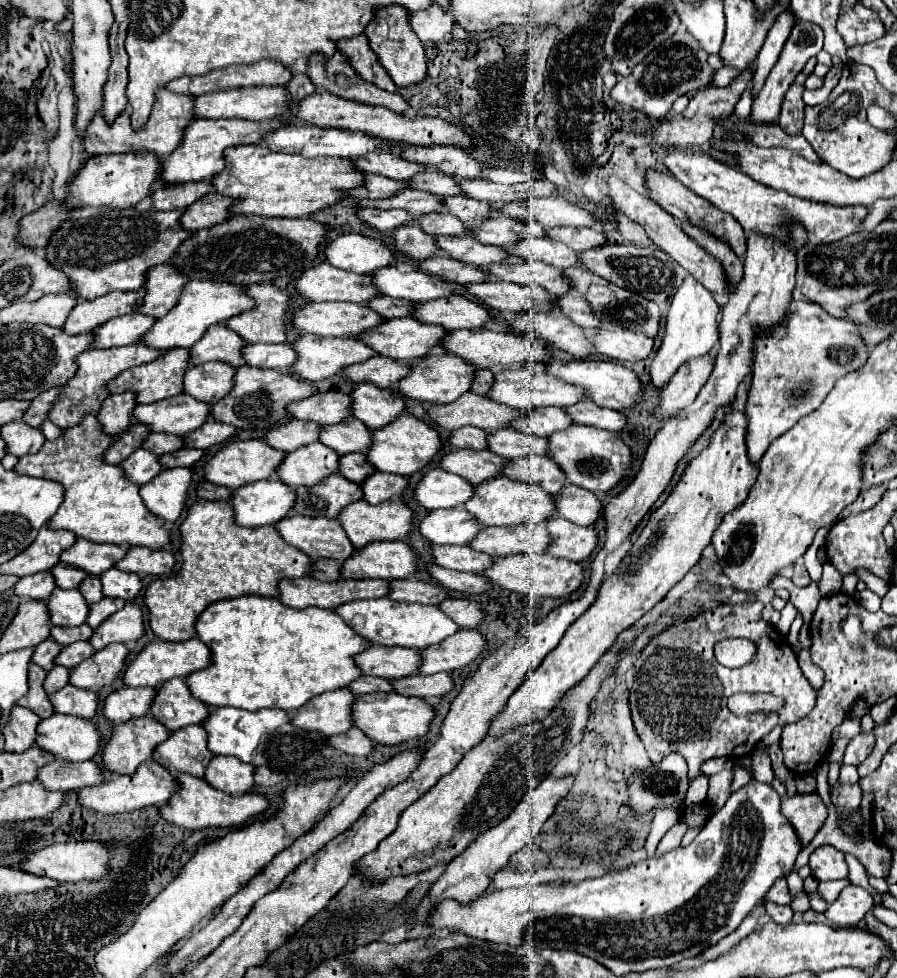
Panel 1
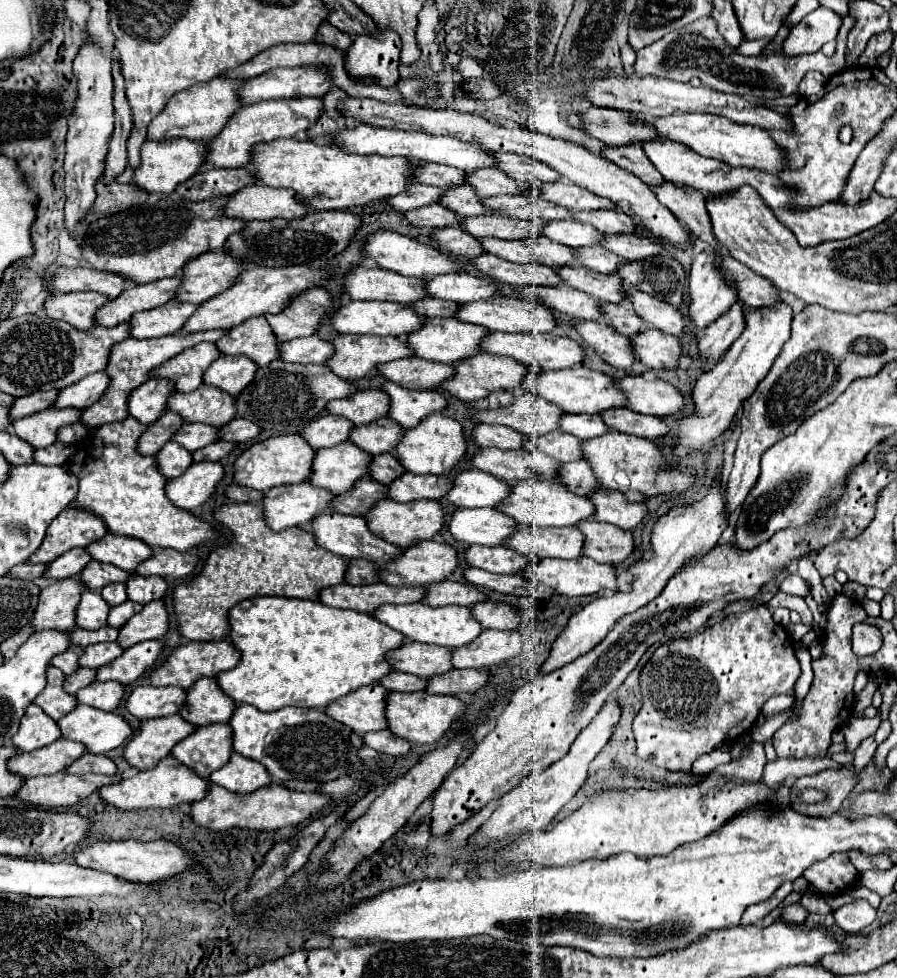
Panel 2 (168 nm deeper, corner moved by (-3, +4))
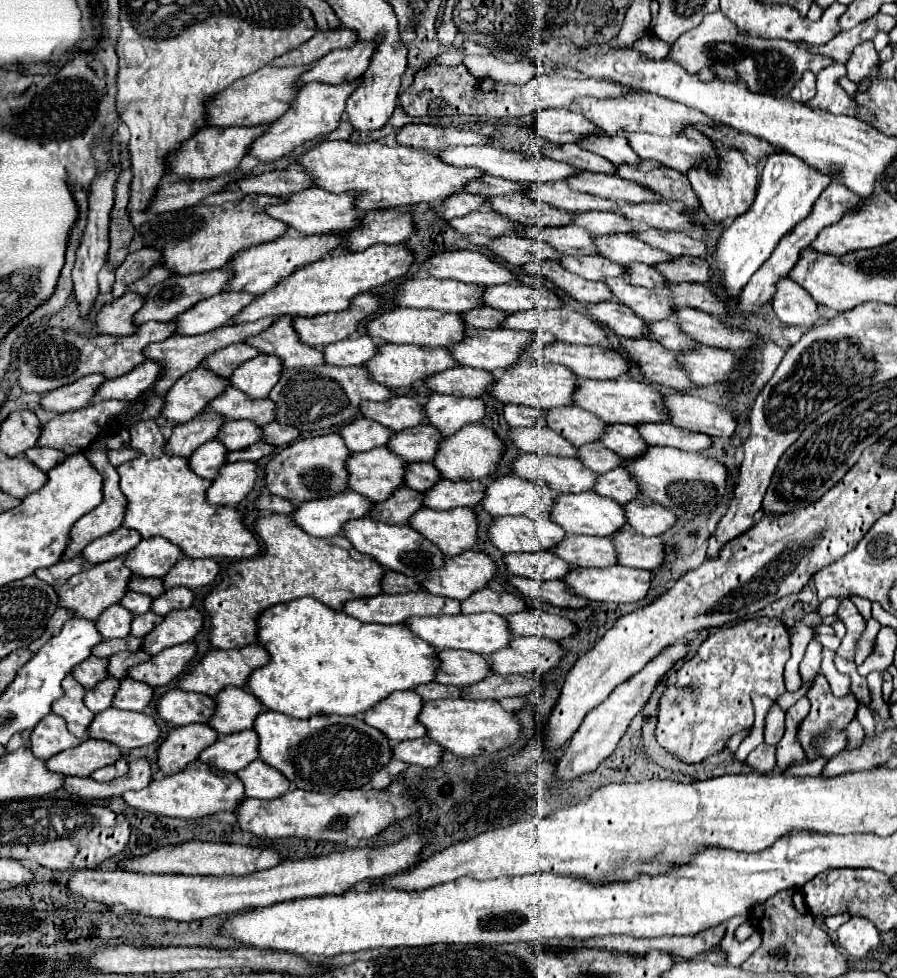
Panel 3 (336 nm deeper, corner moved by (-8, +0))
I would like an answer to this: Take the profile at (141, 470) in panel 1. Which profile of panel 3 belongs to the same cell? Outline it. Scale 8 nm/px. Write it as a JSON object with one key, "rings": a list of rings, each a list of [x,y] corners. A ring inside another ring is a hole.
{"rings":[[[208,441],[190,455],[190,467],[204,479],[214,479],[222,465],[226,465],[228,449],[220,441]]]}

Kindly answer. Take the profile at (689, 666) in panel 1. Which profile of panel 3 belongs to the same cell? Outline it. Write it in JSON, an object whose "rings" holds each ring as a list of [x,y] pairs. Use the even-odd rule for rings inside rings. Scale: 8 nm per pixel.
{"rings":[[[756,617],[756,619],[740,621],[736,625],[722,627],[722,631],[710,635],[700,645],[696,655],[678,669],[676,685],[664,691],[660,699],[658,727],[656,727],[658,743],[684,763],[700,763],[706,757],[722,751],[734,733],[754,725],[754,705],[750,699],[752,693],[762,693],[772,701],[776,701],[786,691],[784,665],[788,657],[790,657],[790,635],[786,625],[776,617],[772,619]]]}

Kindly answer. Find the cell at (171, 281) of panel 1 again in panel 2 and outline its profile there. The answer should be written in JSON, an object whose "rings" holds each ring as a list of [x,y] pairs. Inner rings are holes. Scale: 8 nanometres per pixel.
{"rings":[[[223,251],[201,253],[199,257],[191,259],[187,267],[183,267],[183,273],[179,275],[183,277],[183,285],[173,299],[199,305],[225,291],[241,271],[243,263],[225,255]]]}

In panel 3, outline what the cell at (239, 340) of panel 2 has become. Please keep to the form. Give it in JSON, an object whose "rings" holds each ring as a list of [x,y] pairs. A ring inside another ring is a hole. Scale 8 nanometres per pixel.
{"rings":[[[280,317],[276,325],[260,333],[258,337],[250,337],[248,345],[256,347],[260,353],[276,355],[284,365],[292,367],[316,367],[326,365],[324,353],[310,345],[304,345],[292,327],[290,317]]]}

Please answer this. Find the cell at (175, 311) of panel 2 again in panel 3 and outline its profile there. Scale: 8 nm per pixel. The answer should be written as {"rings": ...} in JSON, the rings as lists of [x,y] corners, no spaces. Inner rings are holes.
{"rings":[[[220,293],[218,297],[208,297],[174,319],[180,327],[178,335],[198,335],[224,327],[256,297],[252,293]]]}

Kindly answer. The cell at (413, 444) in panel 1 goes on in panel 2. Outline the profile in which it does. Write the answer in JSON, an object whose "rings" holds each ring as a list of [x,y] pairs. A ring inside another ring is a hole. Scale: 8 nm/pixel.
{"rings":[[[435,413],[431,417],[425,417],[423,423],[419,423],[415,429],[407,429],[403,433],[403,441],[391,451],[397,461],[411,473],[431,473],[431,475],[443,475],[451,471],[457,461],[465,453],[465,439],[463,439],[463,429],[461,425],[445,417],[441,413]]]}

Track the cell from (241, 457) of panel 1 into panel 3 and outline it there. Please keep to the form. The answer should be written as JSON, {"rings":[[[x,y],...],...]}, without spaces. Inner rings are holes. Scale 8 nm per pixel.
{"rings":[[[338,433],[298,439],[270,459],[270,463],[266,465],[266,487],[270,489],[270,493],[296,503],[344,493],[348,491],[346,461],[350,455],[352,451],[344,445],[344,439],[340,439]]]}

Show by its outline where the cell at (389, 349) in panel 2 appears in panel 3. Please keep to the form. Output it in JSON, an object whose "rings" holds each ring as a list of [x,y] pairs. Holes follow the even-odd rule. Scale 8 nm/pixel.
{"rings":[[[386,343],[380,347],[378,355],[374,359],[370,359],[366,363],[366,369],[370,371],[372,379],[380,381],[386,387],[410,387],[416,381],[424,381],[426,377],[458,367],[458,361],[452,357],[452,353],[448,349],[440,349],[440,347],[424,347],[424,345],[392,345]]]}

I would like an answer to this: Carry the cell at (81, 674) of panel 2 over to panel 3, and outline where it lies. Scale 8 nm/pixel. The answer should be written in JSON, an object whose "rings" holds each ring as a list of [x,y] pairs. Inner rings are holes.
{"rings":[[[108,677],[102,683],[98,683],[94,689],[88,689],[86,691],[84,703],[88,705],[90,711],[100,713],[100,711],[112,707],[112,697],[116,695],[116,689],[118,687],[120,687],[120,681],[116,681],[114,677]]]}

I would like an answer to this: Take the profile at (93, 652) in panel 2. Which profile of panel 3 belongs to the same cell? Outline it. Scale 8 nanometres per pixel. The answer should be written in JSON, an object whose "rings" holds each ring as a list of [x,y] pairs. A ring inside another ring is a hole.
{"rings":[[[124,651],[124,653],[118,653],[110,659],[110,665],[108,665],[108,673],[112,677],[116,677],[118,681],[122,681],[126,675],[128,675],[128,669],[138,665],[138,663],[144,663],[144,661],[150,661],[150,655],[144,653],[144,651],[136,651],[136,653],[130,653],[130,651]]]}

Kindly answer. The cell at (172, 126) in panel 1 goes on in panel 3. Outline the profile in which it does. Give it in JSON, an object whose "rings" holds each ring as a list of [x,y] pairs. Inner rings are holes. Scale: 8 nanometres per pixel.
{"rings":[[[266,65],[262,69],[258,69],[256,73],[244,77],[244,81],[236,81],[232,87],[224,89],[218,97],[214,97],[208,103],[208,123],[216,125],[216,127],[230,127],[230,125],[238,125],[238,127],[250,127],[250,125],[264,125],[264,123],[272,123],[278,117],[282,117],[292,101],[296,99],[296,93],[300,91],[300,77],[302,73],[306,73],[310,69],[310,65],[302,65],[300,69],[296,67],[272,67]]]}

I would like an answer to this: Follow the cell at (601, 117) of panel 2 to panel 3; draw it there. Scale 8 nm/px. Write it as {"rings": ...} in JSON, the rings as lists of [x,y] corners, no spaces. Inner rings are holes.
{"rings":[[[544,109],[532,113],[532,129],[538,133],[538,137],[564,145],[576,143],[580,137],[596,131],[596,125],[570,109]]]}

